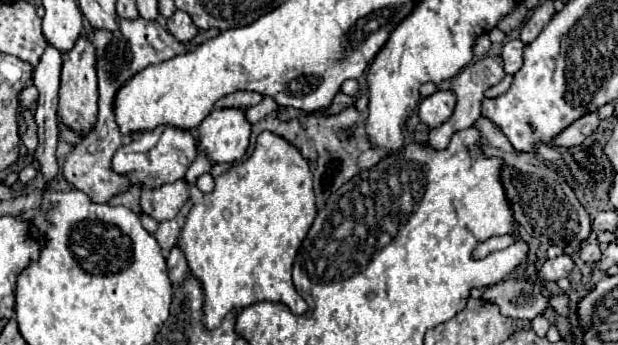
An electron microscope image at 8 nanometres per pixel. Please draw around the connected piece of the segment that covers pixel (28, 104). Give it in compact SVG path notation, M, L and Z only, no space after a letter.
M33 85L25 87L21 93L19 93L19 105L25 109L25 111L31 111L35 107L35 101L37 101L38 92Z

